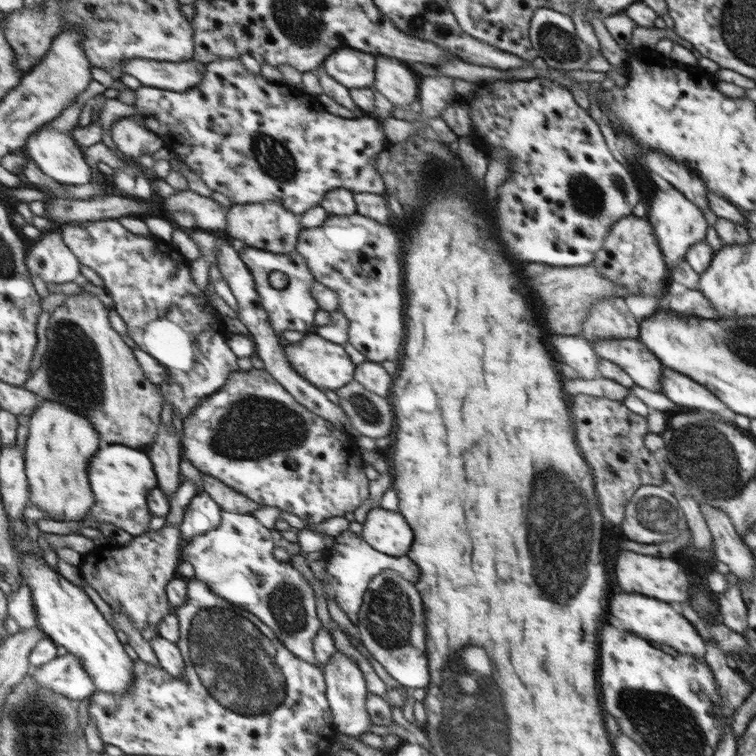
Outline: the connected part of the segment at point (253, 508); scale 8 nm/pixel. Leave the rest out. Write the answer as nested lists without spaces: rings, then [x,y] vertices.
[[[205,475],[205,490],[222,506],[223,511],[239,514],[253,514],[262,509],[263,506],[248,498],[246,494],[238,492],[235,488],[228,486],[224,481]]]

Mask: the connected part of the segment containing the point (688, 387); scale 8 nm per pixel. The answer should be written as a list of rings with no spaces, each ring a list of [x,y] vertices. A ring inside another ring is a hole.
[[[664,366],[661,376],[661,392],[672,402],[684,408],[696,408],[696,410],[708,410],[714,413],[722,412],[726,408],[725,404],[703,384]]]

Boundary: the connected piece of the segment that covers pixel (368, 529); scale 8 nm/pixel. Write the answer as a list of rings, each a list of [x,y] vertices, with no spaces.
[[[381,507],[370,510],[361,535],[371,547],[389,555],[406,555],[414,542],[402,514]]]

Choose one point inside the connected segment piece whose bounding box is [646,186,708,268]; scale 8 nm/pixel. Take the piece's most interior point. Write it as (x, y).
(679, 224)

